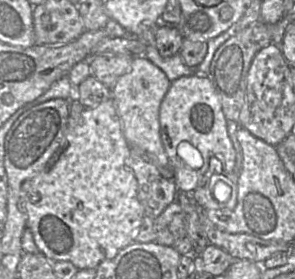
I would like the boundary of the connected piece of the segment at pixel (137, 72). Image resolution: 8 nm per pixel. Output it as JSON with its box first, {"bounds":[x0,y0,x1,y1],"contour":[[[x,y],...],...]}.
{"bounds":[111,56,171,166],"contour":[[[138,56],[134,57],[129,71],[121,76],[111,89],[111,99],[126,141],[130,147],[144,151],[156,166],[170,166],[161,140],[159,121],[160,106],[170,84],[171,81],[158,66],[145,56]]]}

